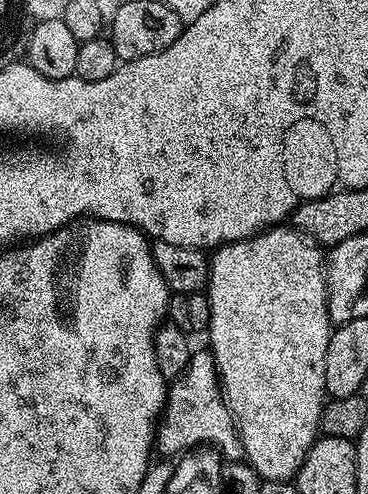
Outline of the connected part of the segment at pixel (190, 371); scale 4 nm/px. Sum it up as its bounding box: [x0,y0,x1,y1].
[157,350,243,459]

